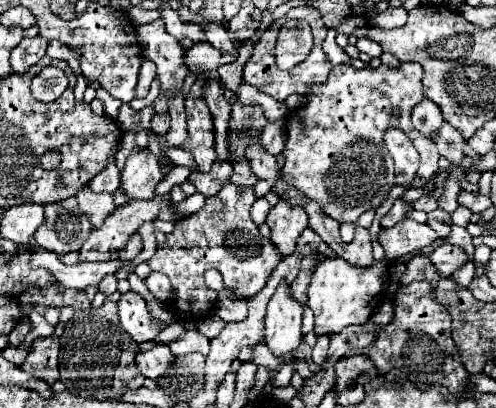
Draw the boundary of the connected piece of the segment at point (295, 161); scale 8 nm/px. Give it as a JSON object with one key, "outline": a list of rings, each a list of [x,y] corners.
{"outline":[[[399,63],[399,67],[379,65],[377,69],[365,67],[355,69],[351,65],[337,65],[331,69],[325,85],[321,89],[313,89],[309,93],[309,101],[299,109],[289,113],[287,117],[287,141],[285,141],[285,165],[283,165],[283,181],[297,187],[303,195],[307,195],[311,201],[317,201],[321,209],[335,221],[343,223],[355,223],[361,213],[369,209],[377,209],[389,195],[393,187],[393,159],[389,157],[389,151],[383,143],[383,133],[389,127],[405,129],[407,137],[417,145],[417,151],[421,155],[421,163],[417,169],[417,179],[429,179],[433,177],[439,167],[439,151],[437,145],[415,131],[411,127],[411,111],[413,107],[425,99],[423,95],[423,67],[417,63]]]}

